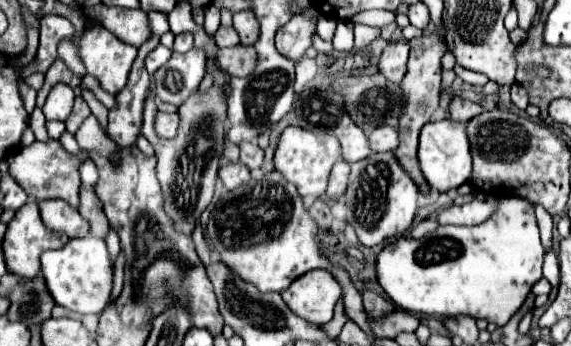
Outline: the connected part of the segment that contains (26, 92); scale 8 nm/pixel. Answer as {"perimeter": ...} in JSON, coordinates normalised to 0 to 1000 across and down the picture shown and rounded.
{"perimeter":[[[33,240],[33,275],[37,275],[40,298],[44,298],[44,315],[54,327],[54,321],[61,315],[61,280],[65,280],[65,263],[54,257],[54,251],[47,251],[44,240]]]}

